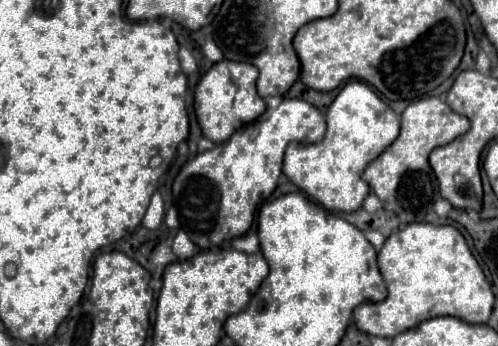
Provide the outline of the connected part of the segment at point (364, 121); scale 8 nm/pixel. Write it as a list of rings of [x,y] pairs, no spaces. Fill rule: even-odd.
[[[350,80],[326,112],[328,130],[318,144],[288,144],[284,156],[286,176],[308,196],[332,212],[354,212],[370,188],[362,180],[364,168],[378,158],[400,132],[400,116],[384,104],[362,80]]]

